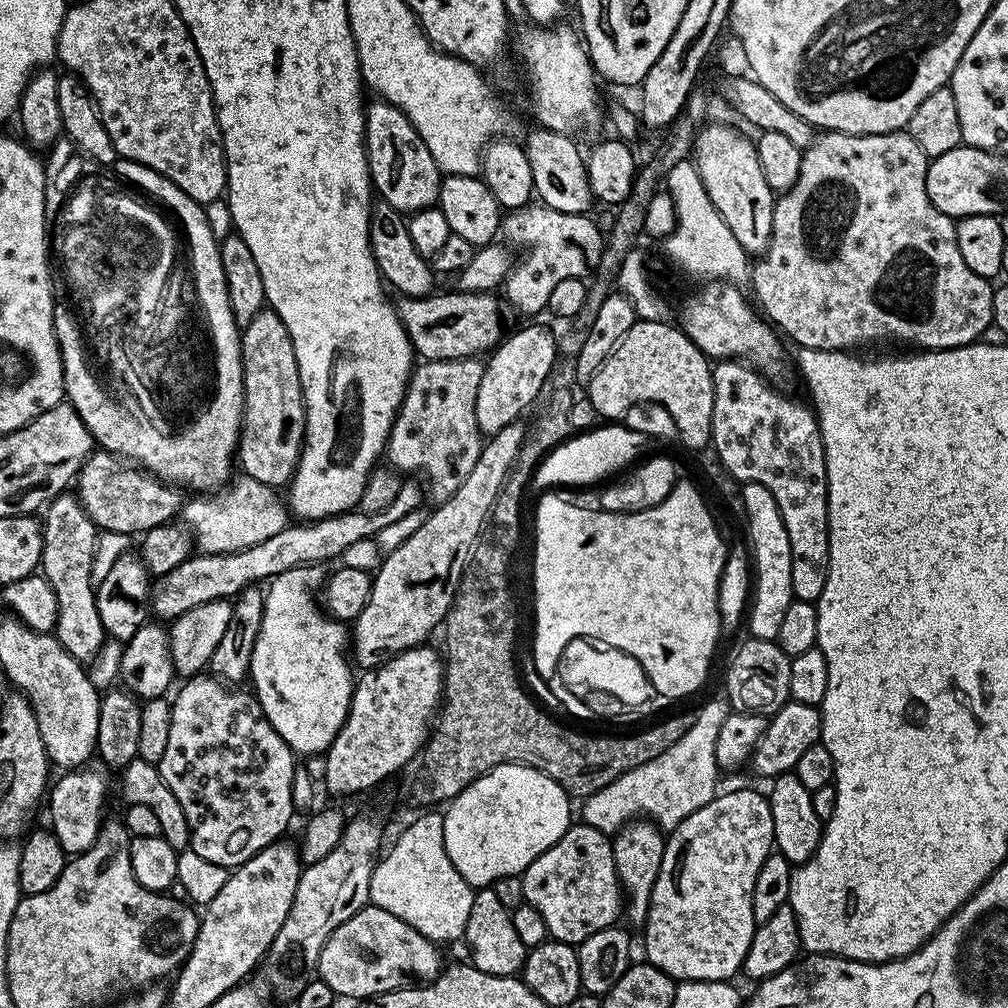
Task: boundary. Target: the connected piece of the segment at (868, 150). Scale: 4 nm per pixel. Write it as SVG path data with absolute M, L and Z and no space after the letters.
M827 130L821 131L819 135L813 139L812 143L802 152L802 166L798 170L798 178L794 182L794 186L788 189L775 201L772 210L772 233L770 234L770 242L768 249L759 257L760 260L751 265L750 268L750 285L756 291L755 303L758 305L759 311L789 341L793 340L793 345L802 348L825 348L826 350L856 350L859 344L876 344L879 340L884 340L889 336L892 340L909 340L912 344L917 344L915 347L920 350L955 350L964 344L975 344L981 339L980 336L987 328L993 327L992 323L992 294L994 291L989 277L979 276L974 274L974 270L970 270L970 266L966 266L966 262L962 259L962 254L958 250L958 238L956 237L956 220L947 216L941 210L934 206L934 202L930 202L928 191L926 190L926 174L928 173L929 157L924 155L922 149L918 146L918 142L914 142L914 138L908 135L907 131L901 130L898 132L887 132L886 134L870 134L869 136L855 136L854 134L846 134L845 132L830 132Z

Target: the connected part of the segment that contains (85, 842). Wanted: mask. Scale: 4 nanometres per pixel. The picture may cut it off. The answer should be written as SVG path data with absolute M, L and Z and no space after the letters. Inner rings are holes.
M85 766L63 773L60 781L51 785L46 796L46 808L48 804L48 816L53 834L62 842L62 850L72 858L80 856L94 842L100 833L100 825L106 819L104 803L108 800L108 780L99 772L99 767Z

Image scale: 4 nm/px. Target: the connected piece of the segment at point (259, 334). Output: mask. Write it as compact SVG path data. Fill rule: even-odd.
M265 307L250 322L243 325L240 334L240 361L244 371L244 423L240 425L240 443L238 445L238 464L242 467L243 475L257 479L258 482L267 484L273 490L280 490L291 481L300 461L300 452L304 449L304 391L298 374L298 358L294 358L294 342L290 338L290 330L286 330L286 322L278 318L278 314L270 307Z

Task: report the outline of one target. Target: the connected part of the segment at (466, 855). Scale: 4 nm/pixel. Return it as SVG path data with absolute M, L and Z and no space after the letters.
M525 764L498 766L466 786L466 790L462 790L443 809L446 854L458 874L462 874L462 878L466 878L466 882L476 890L495 884L498 878L520 876L528 869L530 862L534 862L534 858L550 850L550 846L566 834L574 820L571 803L568 791L536 768Z

